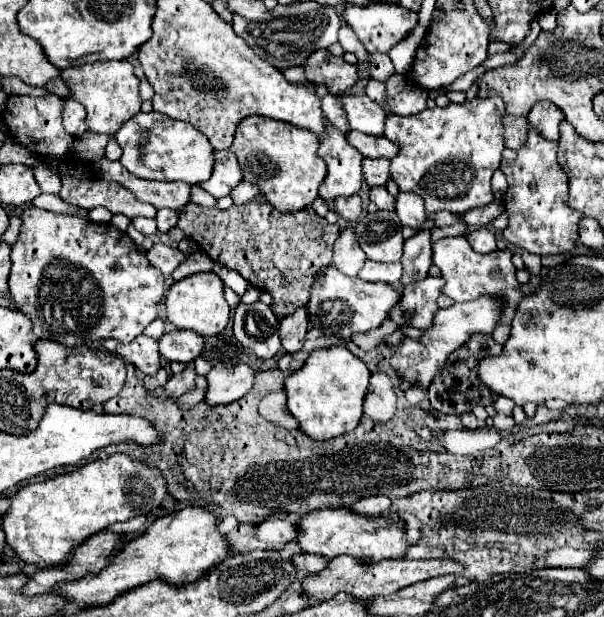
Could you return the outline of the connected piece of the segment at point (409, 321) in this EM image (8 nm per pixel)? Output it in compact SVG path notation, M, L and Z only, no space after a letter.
M428 276L420 282L408 284L402 288L402 296L398 304L388 312L388 318L398 326L414 326L414 328L430 328L432 320L438 312L438 296L442 288L442 278Z

